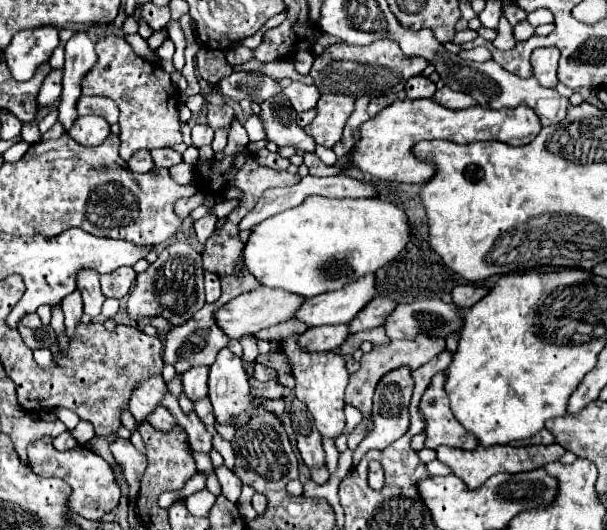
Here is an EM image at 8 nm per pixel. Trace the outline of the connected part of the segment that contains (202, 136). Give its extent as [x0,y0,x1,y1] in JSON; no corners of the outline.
[191,124,213,148]

